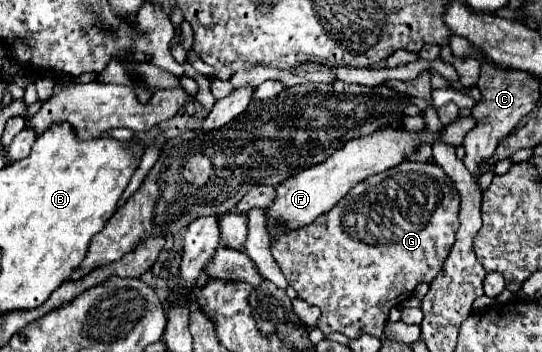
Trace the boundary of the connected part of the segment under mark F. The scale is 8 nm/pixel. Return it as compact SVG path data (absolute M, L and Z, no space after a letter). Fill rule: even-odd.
M472 115L468 117L456 117L450 125L446 125L440 131L430 131L424 129L422 133L410 133L402 127L394 129L394 127L382 127L372 135L366 137L358 137L358 139L350 139L342 149L334 151L332 157L328 157L326 161L322 161L322 165L312 165L310 169L304 169L292 177L288 177L284 183L280 183L276 187L276 201L270 209L266 209L266 217L268 217L268 231L274 231L274 223L282 221L286 223L288 229L296 229L302 225L312 223L318 215L330 211L356 183L360 183L362 179L376 175L376 173L384 173L396 165L400 165L402 161L406 161L408 155L418 153L418 149L426 143L434 143L434 141L446 141L454 147L460 147L464 141L464 135L474 129L478 121L474 121Z

